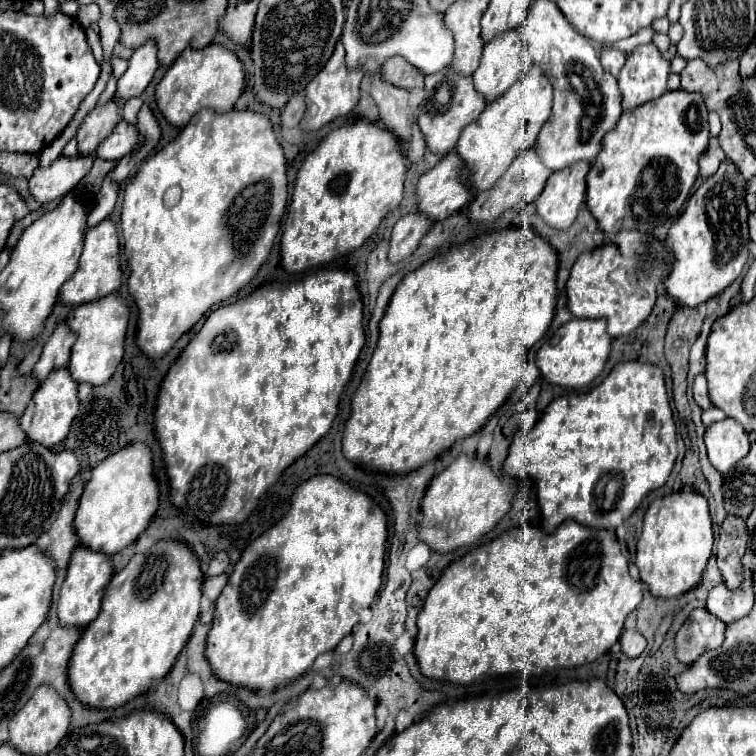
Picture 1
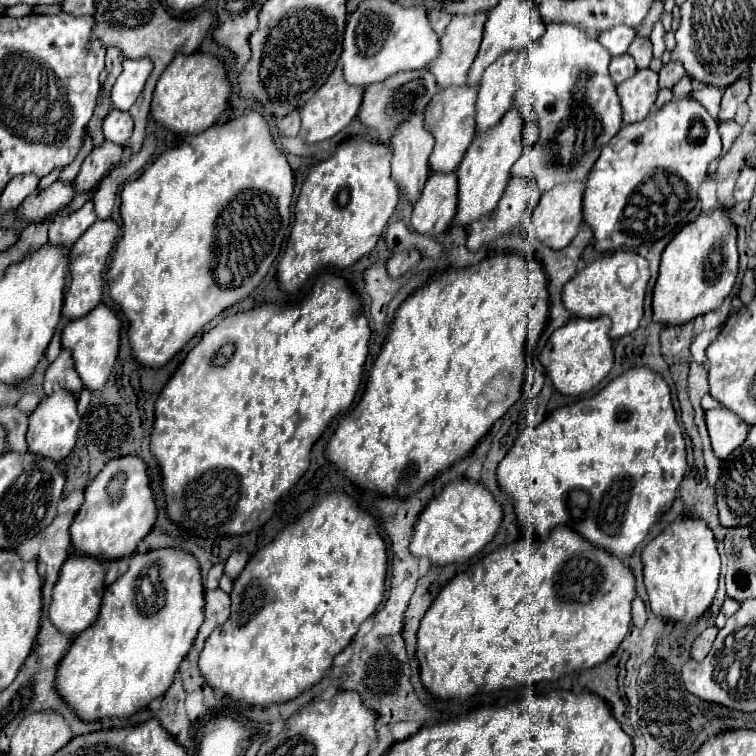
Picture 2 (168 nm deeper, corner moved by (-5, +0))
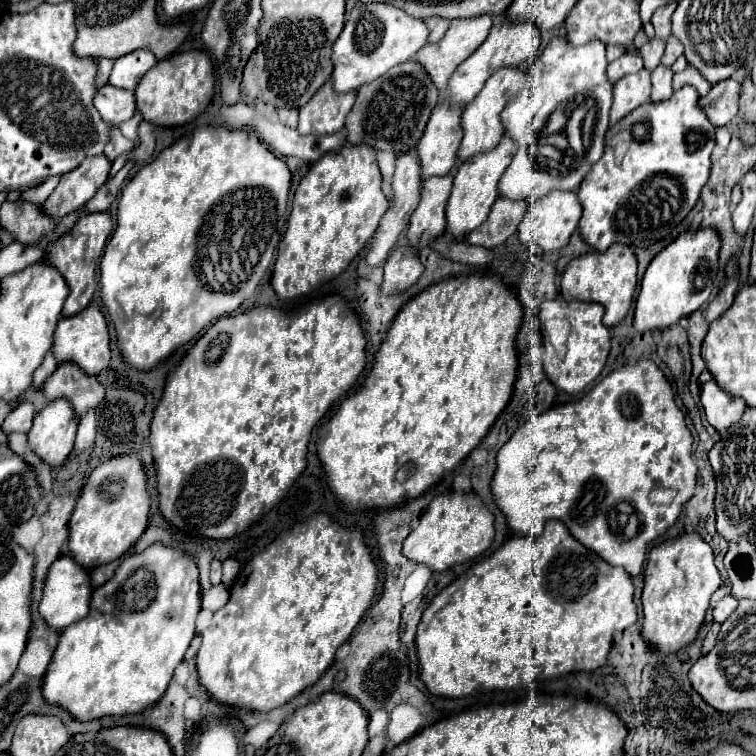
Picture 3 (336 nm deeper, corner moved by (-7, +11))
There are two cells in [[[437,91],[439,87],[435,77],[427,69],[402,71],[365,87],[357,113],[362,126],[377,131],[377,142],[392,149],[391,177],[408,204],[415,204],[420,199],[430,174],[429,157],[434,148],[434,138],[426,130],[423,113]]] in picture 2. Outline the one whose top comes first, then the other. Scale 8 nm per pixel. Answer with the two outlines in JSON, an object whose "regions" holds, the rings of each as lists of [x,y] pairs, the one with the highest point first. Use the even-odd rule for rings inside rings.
{"regions":[[[[427,69],[396,73],[385,81],[365,87],[357,119],[362,126],[377,131],[377,142],[391,148],[395,128],[411,115],[423,114],[437,91],[439,91],[439,87],[435,77]]],[[[415,114],[403,120],[399,127],[395,128],[391,139],[393,157],[391,160],[391,177],[396,181],[401,196],[408,204],[415,204],[420,199],[423,187],[430,174],[429,157],[434,148],[434,138],[426,130],[424,115]]]]}

